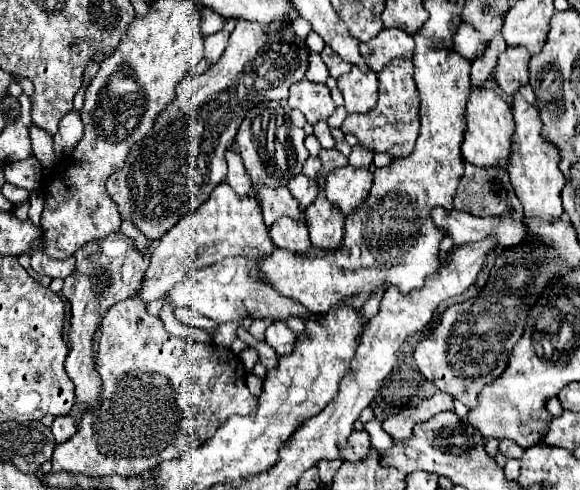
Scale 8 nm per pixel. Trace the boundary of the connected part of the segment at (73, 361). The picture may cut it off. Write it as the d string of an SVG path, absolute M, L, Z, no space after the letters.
M116 232L84 244L78 252L74 252L74 258L76 258L74 274L70 274L64 280L64 288L62 288L62 294L72 304L70 310L72 318L70 318L70 332L68 332L70 354L66 358L66 372L76 386L76 402L84 410L96 410L98 396L100 396L100 376L94 364L94 348L92 348L94 334L100 328L100 322L106 316L106 312L116 302L138 296L144 282L146 268L150 266L150 254L140 254L134 248L134 242L130 238Z

